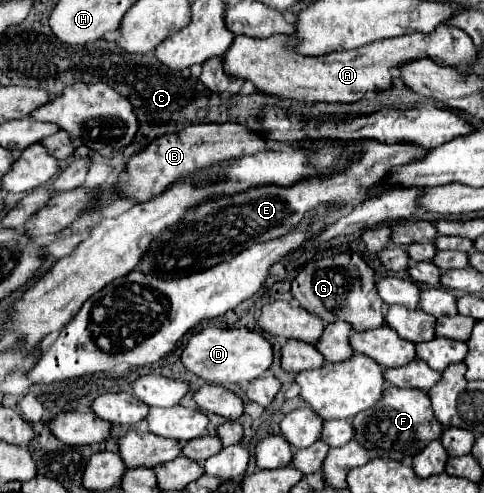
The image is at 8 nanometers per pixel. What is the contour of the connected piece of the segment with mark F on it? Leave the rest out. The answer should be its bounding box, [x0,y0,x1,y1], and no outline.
[353,386,443,464]

